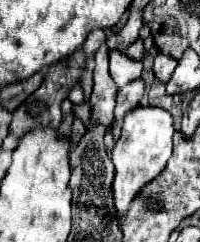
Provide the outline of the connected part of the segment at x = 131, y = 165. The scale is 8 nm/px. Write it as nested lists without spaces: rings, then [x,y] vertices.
[[[136,107],[130,113],[126,113],[120,139],[116,141],[116,147],[112,151],[112,163],[116,167],[112,189],[118,213],[128,211],[138,191],[146,183],[150,183],[156,175],[162,173],[172,155],[172,135],[174,135],[172,115],[162,107]]]

